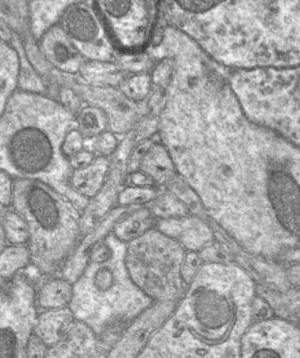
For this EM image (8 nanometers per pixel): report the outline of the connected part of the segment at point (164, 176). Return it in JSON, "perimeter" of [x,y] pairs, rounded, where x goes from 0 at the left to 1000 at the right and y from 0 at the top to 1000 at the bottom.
{"perimeter":[[[520,394],[477,436],[463,475],[503,492],[517,520],[547,528],[557,508],[590,486],[570,439],[530,394]]]}

